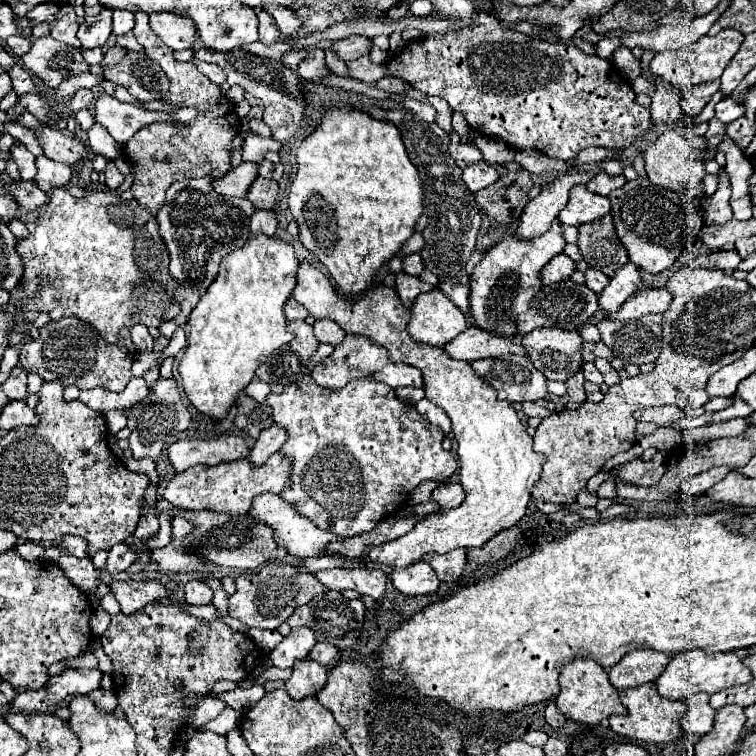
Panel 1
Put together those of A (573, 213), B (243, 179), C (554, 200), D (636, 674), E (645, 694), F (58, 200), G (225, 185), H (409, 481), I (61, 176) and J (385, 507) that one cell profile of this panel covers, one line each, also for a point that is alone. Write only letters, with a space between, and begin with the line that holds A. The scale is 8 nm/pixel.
A
B G
C
D
E
F
H J
I

